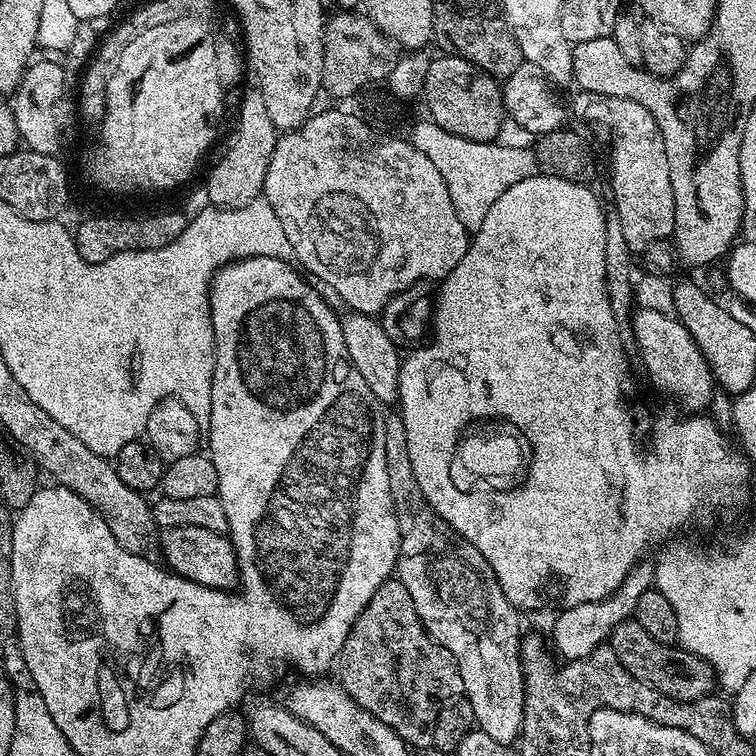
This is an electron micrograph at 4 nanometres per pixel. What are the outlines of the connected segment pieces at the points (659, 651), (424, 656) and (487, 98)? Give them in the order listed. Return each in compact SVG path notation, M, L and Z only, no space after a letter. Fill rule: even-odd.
M634 618L614 626L610 647L614 654L618 654L618 662L622 662L622 666L626 666L628 673L638 678L638 682L661 692L663 696L669 696L672 700L689 704L692 700L713 695L715 688L712 687L718 683L716 672L702 658L690 654L682 647L663 644L650 638L650 634L646 634L646 630L642 630L642 626L638 626Z
M389 578L374 590L374 598L366 602L362 614L354 622L346 642L338 657L340 677L338 683L350 694L350 698L365 708L370 714L377 716L386 726L390 726L399 736L417 750L432 748L432 727L445 704L453 703L464 696L462 674L456 665L456 659L443 646L436 643L424 631L424 623L418 618L418 610L414 610L414 598L410 598L410 590L398 578Z
M437 55L430 62L430 70L426 70L422 93L422 101L428 107L427 119L442 126L442 130L450 130L450 134L458 134L458 138L466 138L470 142L495 141L498 126L502 126L506 118L501 87L497 77L466 62L466 58Z

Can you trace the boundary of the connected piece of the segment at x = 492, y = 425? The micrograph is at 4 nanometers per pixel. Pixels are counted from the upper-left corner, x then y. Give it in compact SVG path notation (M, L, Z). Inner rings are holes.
M472 416L472 420L464 420L464 424L460 424L460 432L456 432L456 440L452 440L448 480L452 480L452 488L456 488L460 496L512 496L528 488L528 480L532 480L532 464L536 464L532 436L528 436L516 420L508 420L508 416Z

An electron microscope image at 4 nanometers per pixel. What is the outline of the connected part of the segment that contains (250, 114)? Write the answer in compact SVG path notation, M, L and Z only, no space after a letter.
M251 90L240 100L240 113L236 116L236 129L228 136L224 153L216 160L216 165L208 172L209 205L229 210L239 210L263 193L266 170L270 170L270 158L278 139L278 130L270 122L266 111L266 98L259 90Z

